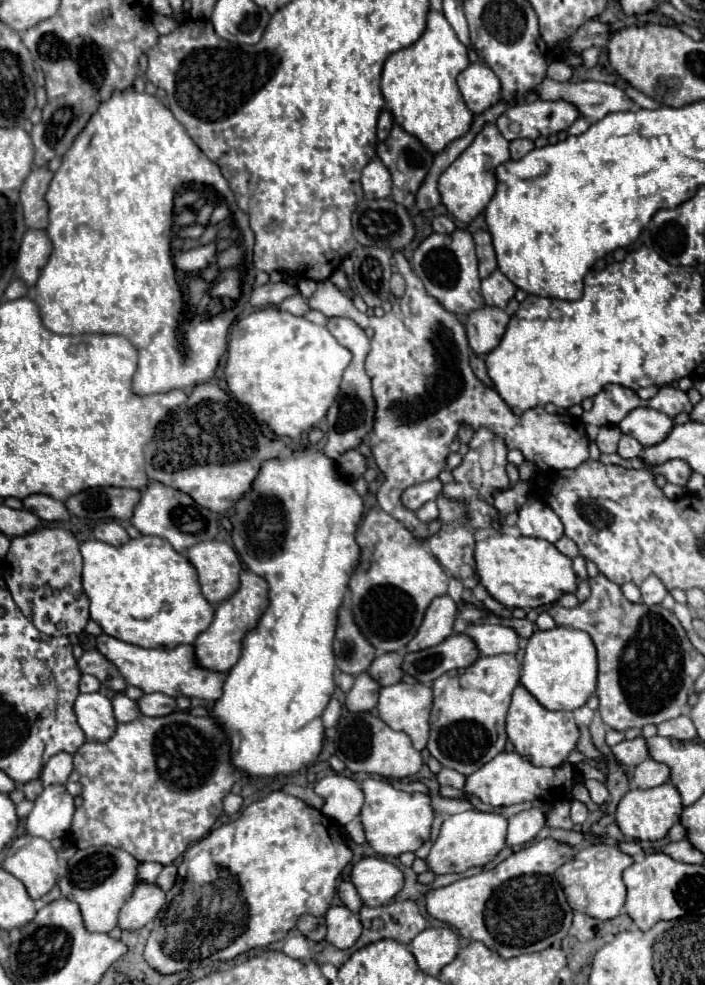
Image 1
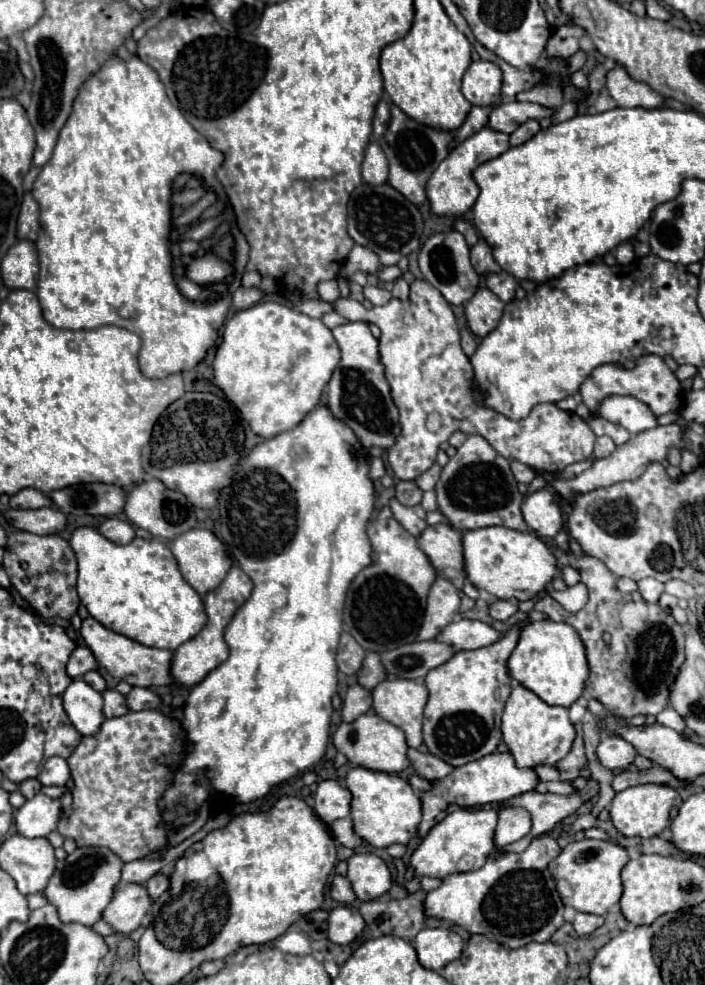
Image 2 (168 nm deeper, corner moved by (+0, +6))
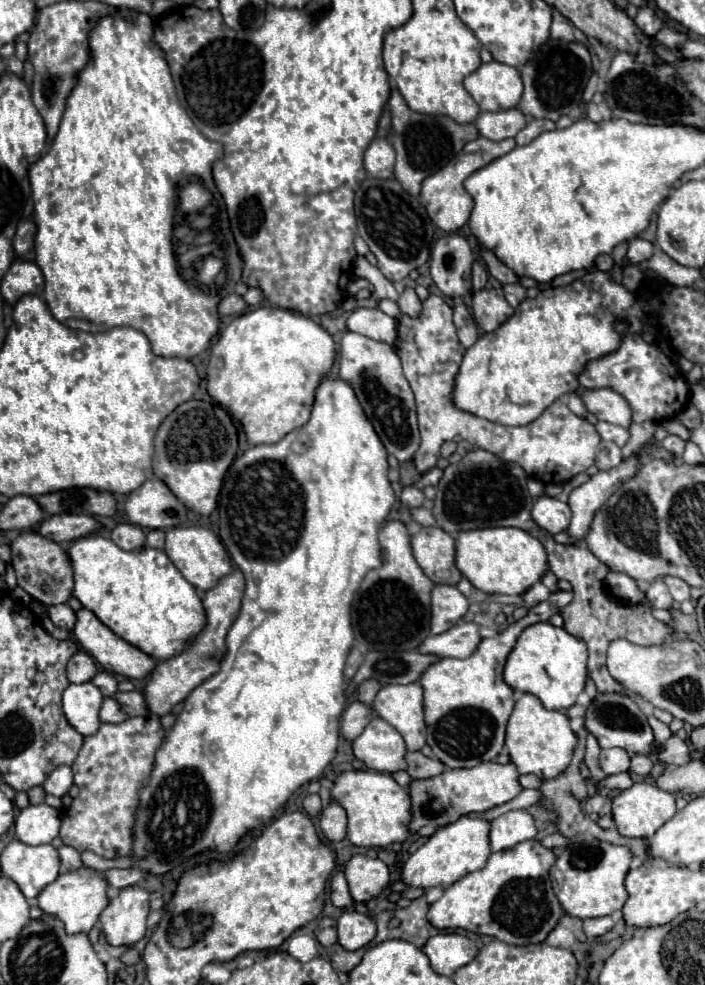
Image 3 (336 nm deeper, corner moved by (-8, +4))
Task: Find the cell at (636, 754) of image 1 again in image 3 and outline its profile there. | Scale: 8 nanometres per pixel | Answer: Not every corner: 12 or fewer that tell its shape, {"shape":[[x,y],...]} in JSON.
{"shape":[[623,748],[599,754],[607,776],[627,772],[631,758]]}

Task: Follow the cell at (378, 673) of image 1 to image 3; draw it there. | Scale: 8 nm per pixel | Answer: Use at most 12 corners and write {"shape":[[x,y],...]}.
{"shape":[[365,680],[357,686],[357,696],[363,704],[373,704],[379,682]]}

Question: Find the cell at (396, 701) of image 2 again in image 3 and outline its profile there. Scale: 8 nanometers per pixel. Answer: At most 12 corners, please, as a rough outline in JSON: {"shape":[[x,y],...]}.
{"shape":[[421,684],[383,686],[373,710],[405,738],[425,746]]}

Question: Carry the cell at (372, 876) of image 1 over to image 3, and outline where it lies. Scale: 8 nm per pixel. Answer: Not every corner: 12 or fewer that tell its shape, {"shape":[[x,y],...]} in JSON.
{"shape":[[357,854],[345,864],[351,898],[367,902],[389,884],[379,858]]}

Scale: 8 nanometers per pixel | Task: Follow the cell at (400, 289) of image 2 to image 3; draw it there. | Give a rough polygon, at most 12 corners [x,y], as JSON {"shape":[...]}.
{"shape":[[405,290],[399,296],[403,314],[417,318],[421,314],[421,300],[415,290]]}

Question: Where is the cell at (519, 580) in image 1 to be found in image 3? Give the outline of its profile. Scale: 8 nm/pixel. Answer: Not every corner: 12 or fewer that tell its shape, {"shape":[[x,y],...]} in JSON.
{"shape":[[521,528],[459,532],[477,590],[525,594],[549,568]]}

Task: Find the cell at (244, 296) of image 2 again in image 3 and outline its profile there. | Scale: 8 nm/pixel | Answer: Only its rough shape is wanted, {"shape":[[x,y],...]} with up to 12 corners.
{"shape":[[229,294],[219,302],[219,314],[231,316],[247,310],[241,296]]}

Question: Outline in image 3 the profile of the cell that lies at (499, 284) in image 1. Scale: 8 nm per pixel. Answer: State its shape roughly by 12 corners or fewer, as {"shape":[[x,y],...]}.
{"shape":[[505,284],[507,302],[513,308],[527,298],[521,284]]}

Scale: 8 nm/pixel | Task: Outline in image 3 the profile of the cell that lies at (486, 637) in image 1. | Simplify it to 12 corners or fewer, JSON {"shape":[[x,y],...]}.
{"shape":[[461,622],[427,636],[417,652],[437,658],[467,658],[481,636],[477,624]]}

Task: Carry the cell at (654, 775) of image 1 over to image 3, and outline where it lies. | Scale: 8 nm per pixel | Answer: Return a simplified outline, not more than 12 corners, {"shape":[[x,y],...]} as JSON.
{"shape":[[645,754],[631,756],[631,772],[647,776],[653,760]]}

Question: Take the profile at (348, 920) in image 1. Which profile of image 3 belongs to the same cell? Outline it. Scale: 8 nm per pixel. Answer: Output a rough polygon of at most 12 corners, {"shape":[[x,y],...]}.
{"shape":[[345,912],[337,920],[339,944],[359,950],[375,938],[367,914]]}

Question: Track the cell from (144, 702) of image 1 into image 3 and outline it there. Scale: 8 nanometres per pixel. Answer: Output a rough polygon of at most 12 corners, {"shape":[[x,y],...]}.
{"shape":[[137,690],[115,692],[129,718],[147,714],[145,698]]}

